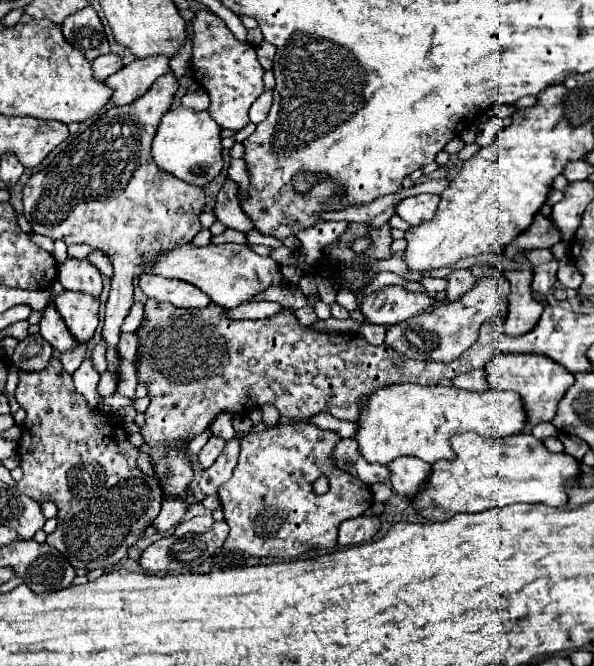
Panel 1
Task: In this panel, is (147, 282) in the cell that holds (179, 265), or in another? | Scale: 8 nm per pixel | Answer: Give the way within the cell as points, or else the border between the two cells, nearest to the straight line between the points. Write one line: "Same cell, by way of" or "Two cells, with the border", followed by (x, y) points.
Two cells, with the border (146, 273), (184, 280), (184, 283), (193, 284), (200, 291), (203, 291), (204, 295), (207, 295), (212, 303)

